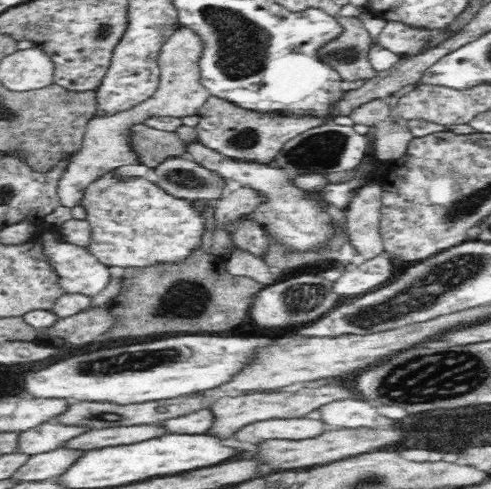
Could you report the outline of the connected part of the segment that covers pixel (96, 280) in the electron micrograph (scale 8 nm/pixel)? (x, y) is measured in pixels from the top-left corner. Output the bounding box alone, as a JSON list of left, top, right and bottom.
[43,234,110,296]

